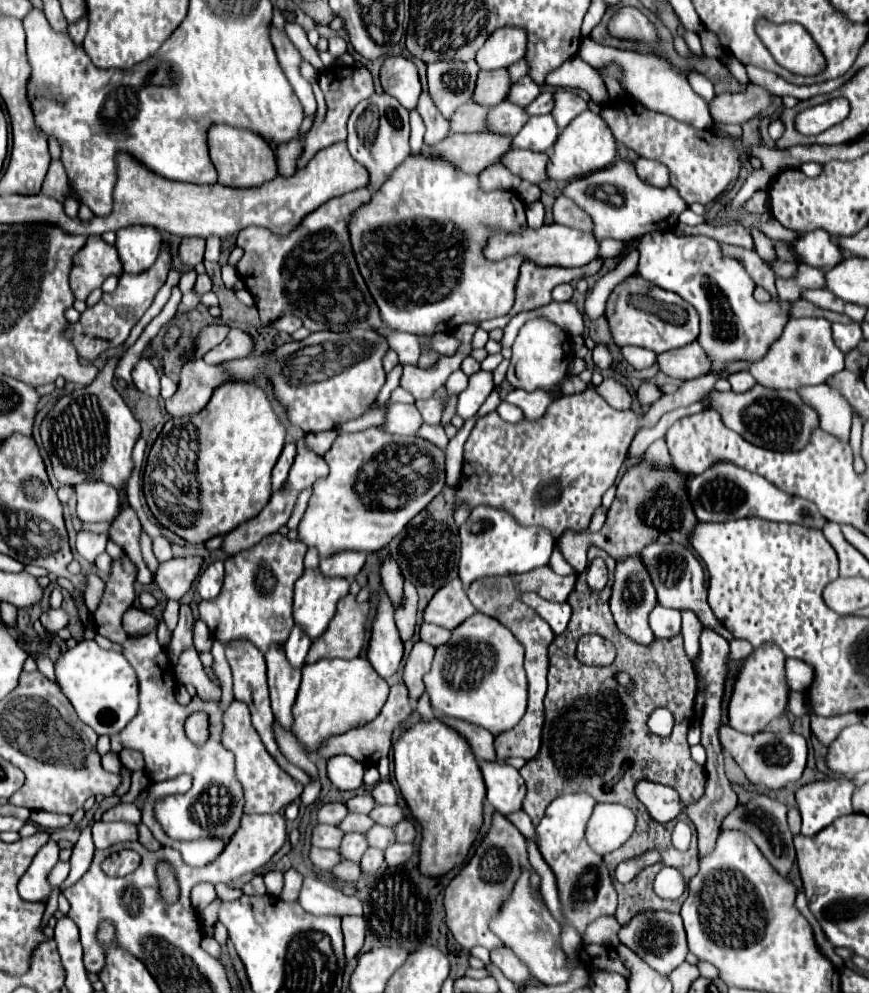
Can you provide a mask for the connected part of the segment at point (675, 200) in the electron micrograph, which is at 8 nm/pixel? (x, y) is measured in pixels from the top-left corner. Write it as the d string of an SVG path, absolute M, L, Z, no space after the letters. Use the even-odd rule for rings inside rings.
M617 161L613 167L595 171L587 177L573 179L563 195L569 197L577 207L581 207L593 221L593 231L597 239L623 239L633 241L649 233L649 229L669 229L673 231L677 225L677 217L687 209L687 203L679 197L673 187L651 187L643 183L633 165L627 161Z

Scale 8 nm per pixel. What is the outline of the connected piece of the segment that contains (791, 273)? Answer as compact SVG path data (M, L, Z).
M777 261L773 269L775 269L775 273L777 273L779 277L783 277L783 279L791 279L791 277L795 277L797 263L794 263L793 261Z

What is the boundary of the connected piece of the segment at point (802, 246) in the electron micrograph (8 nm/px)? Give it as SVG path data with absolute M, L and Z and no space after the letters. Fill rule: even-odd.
M823 229L803 233L791 245L795 255L799 257L797 263L805 263L811 267L831 269L833 265L837 265L837 261L843 259L841 249L837 249L837 243L833 241L833 237Z

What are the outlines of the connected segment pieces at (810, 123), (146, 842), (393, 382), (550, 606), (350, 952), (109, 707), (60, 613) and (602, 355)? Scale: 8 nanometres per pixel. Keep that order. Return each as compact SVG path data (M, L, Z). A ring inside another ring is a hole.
M837 97L799 113L795 118L795 127L805 135L817 135L835 123L843 121L847 115L849 115L849 101L845 101L845 97Z
M139 823L137 825L137 829L139 829L139 843L143 845L143 847L147 847L149 851L157 851L161 845L159 845L159 841L151 835L151 831L143 825L143 823Z
M397 365L397 367L394 367L391 370L391 373L387 373L387 381L385 381L385 385L383 385L383 389L381 389L381 393L379 393L377 401L387 401L387 399L391 397L391 391L399 387L400 379L401 379L401 365Z
M523 593L521 601L529 605L531 609L535 609L551 625L555 635L561 635L567 629L569 619L571 619L569 603L553 603L553 601L539 597L537 593Z
M347 915L343 917L344 953L347 961L355 959L365 940L365 919Z
M79 641L73 649L59 657L55 663L55 675L59 689L69 697L79 719L97 735L111 737L137 715L137 673L121 653L101 649L95 641Z
M59 607L59 609L49 609L49 611L45 611L45 613L41 615L41 623L43 623L43 627L45 627L49 633L57 633L59 629L67 627L69 615L67 615L67 611L65 611L63 607Z
M597 341L595 349L593 349L593 363L595 363L599 369L611 369L613 359L611 359L611 349L609 349L607 343Z

